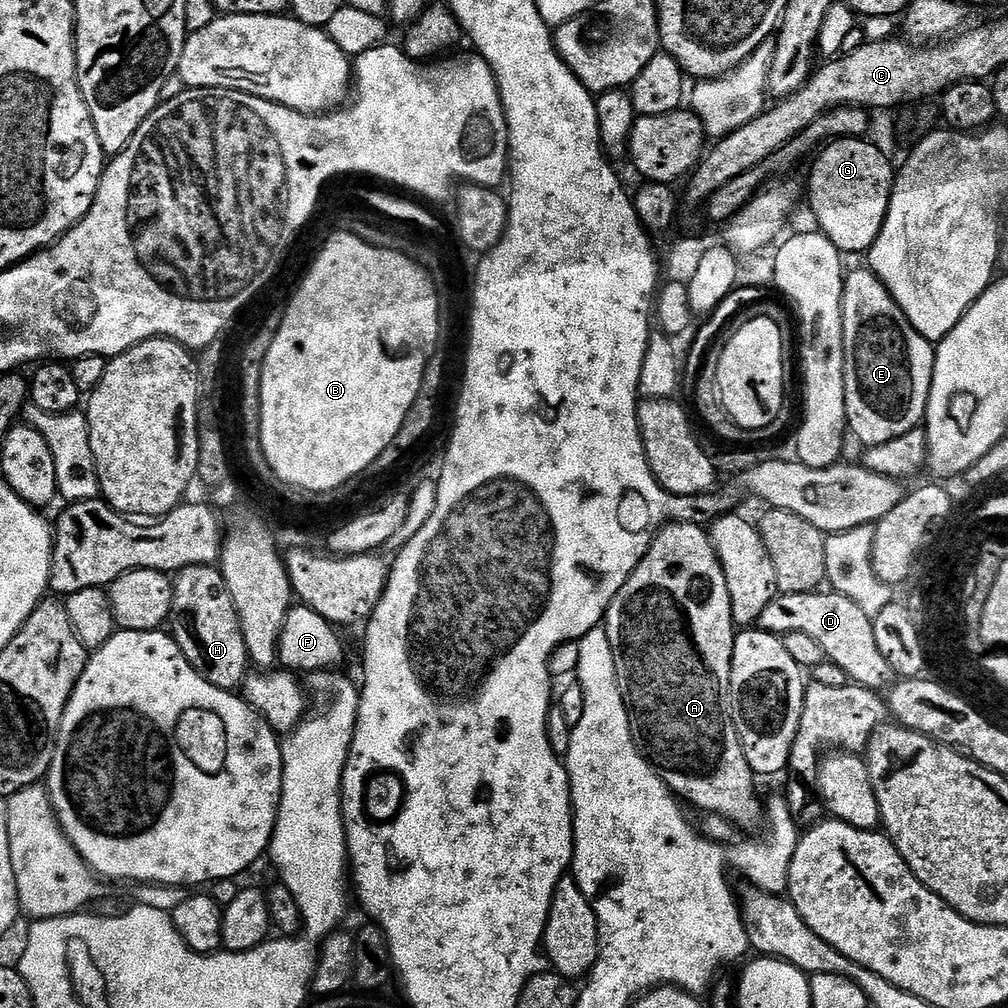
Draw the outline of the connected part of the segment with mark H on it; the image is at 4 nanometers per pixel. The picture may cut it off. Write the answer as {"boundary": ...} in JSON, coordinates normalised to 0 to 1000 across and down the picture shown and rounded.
{"boundary":[[[193,560],[179,563],[171,576],[167,621],[179,647],[188,657],[189,663],[210,680],[222,686],[235,684],[241,678],[248,652],[242,630],[238,627],[237,611],[217,564]]]}

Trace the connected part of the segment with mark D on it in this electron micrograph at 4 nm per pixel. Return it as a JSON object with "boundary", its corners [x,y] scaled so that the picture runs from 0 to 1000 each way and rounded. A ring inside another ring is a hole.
{"boundary":[[[807,585],[767,590],[764,598],[756,605],[752,619],[762,629],[791,627],[800,630],[812,638],[818,652],[836,665],[838,672],[848,680],[873,685],[873,682],[878,682],[879,660],[863,638],[863,627],[859,619],[857,623],[860,613],[851,600],[829,586]]]}

